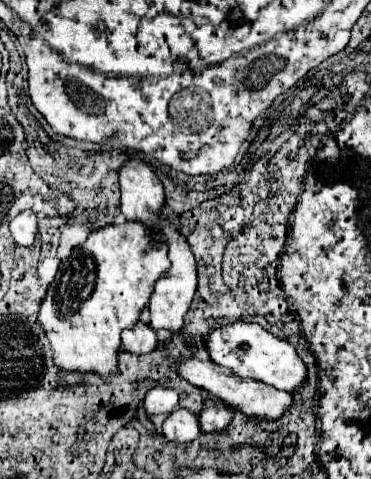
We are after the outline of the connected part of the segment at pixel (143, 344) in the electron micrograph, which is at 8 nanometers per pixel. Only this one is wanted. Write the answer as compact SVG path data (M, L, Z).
M138 323L134 325L134 329L126 329L122 331L122 347L128 353L136 353L136 355L146 355L150 351L154 351L156 347L156 333L154 329L150 329L150 325L146 323Z

